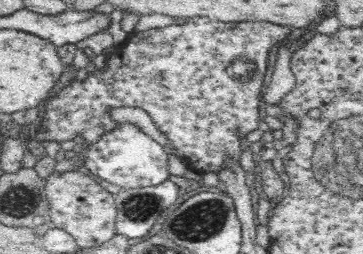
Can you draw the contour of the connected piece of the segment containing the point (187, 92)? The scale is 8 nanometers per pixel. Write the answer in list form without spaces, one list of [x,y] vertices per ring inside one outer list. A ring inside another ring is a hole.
[[[203,16],[186,19],[181,26],[174,23],[171,28],[133,31],[123,45],[106,55],[104,69],[96,68],[85,82],[72,81],[45,102],[44,120],[40,122],[43,130],[36,131],[34,139],[60,143],[81,136],[88,144],[94,143],[120,124],[111,117],[111,108],[135,106],[143,108],[165,134],[175,151],[173,155],[181,156],[195,173],[216,175],[226,168],[226,159],[239,164],[243,140],[251,146],[246,137],[239,136],[247,136],[259,128],[259,122],[263,120],[261,92],[265,90],[263,81],[267,74],[269,52],[271,48],[289,41],[291,32],[291,28],[269,22],[217,22]]]

